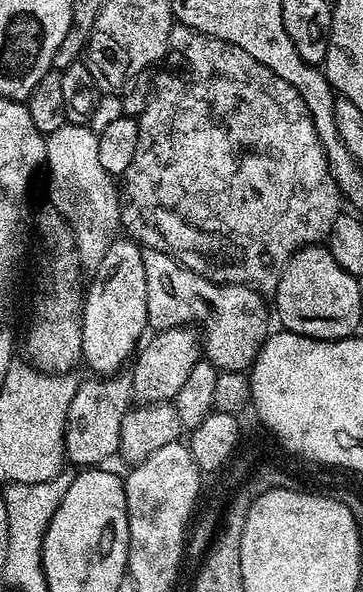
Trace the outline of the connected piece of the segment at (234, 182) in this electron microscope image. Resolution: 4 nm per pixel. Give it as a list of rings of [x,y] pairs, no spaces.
[[[174,25],[169,37],[169,74],[154,77],[151,82],[149,107],[139,116],[137,131],[137,151],[131,164],[125,170],[121,191],[121,230],[132,241],[142,248],[155,248],[159,252],[176,258],[183,266],[197,271],[212,282],[227,286],[245,286],[262,296],[272,296],[277,290],[279,276],[283,276],[286,262],[304,246],[315,246],[324,243],[331,232],[331,224],[335,224],[335,216],[343,213],[343,195],[329,170],[329,160],[316,132],[316,126],[309,113],[307,104],[295,92],[283,76],[275,76],[271,68],[259,64],[255,56],[247,56],[243,48],[235,48],[235,44],[227,44],[218,38],[200,34],[189,26]]]

